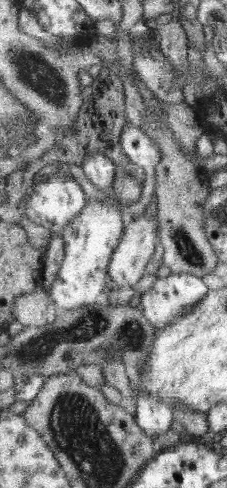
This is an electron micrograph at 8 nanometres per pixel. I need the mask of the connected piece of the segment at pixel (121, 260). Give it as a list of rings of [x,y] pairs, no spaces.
[[[158,211],[156,216],[150,216],[148,213],[137,215],[132,217],[125,225],[124,233],[122,234],[118,247],[114,250],[114,253],[110,260],[109,265],[109,277],[113,279],[114,289],[120,287],[131,288],[142,279],[142,275],[145,275],[146,267],[154,255],[154,249],[156,249],[156,243],[160,241],[159,227],[161,227],[161,221],[158,217]]]

